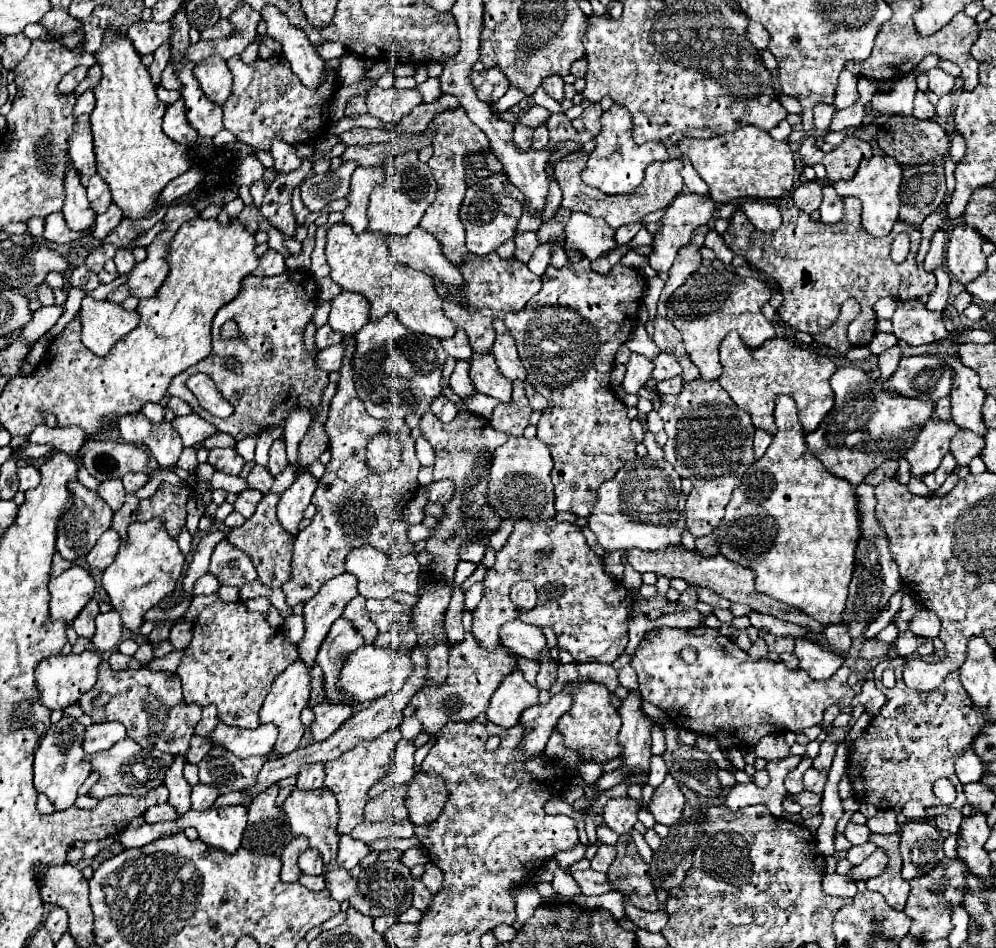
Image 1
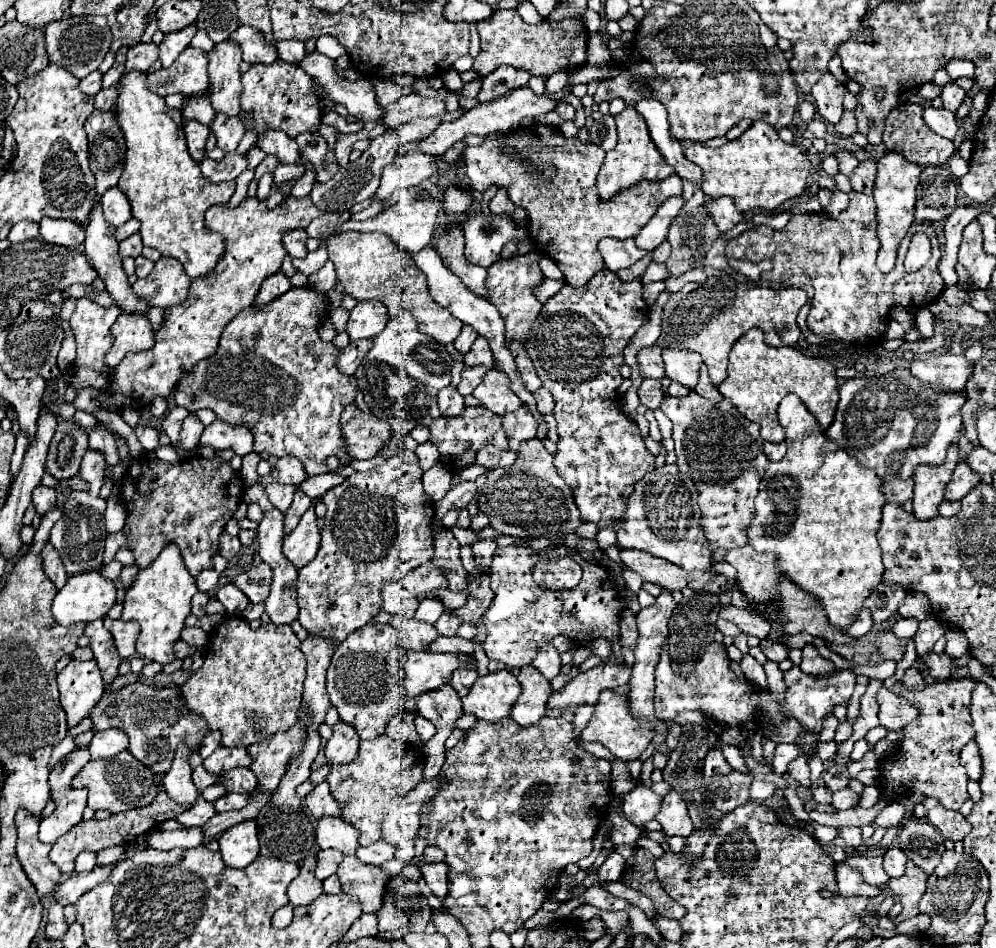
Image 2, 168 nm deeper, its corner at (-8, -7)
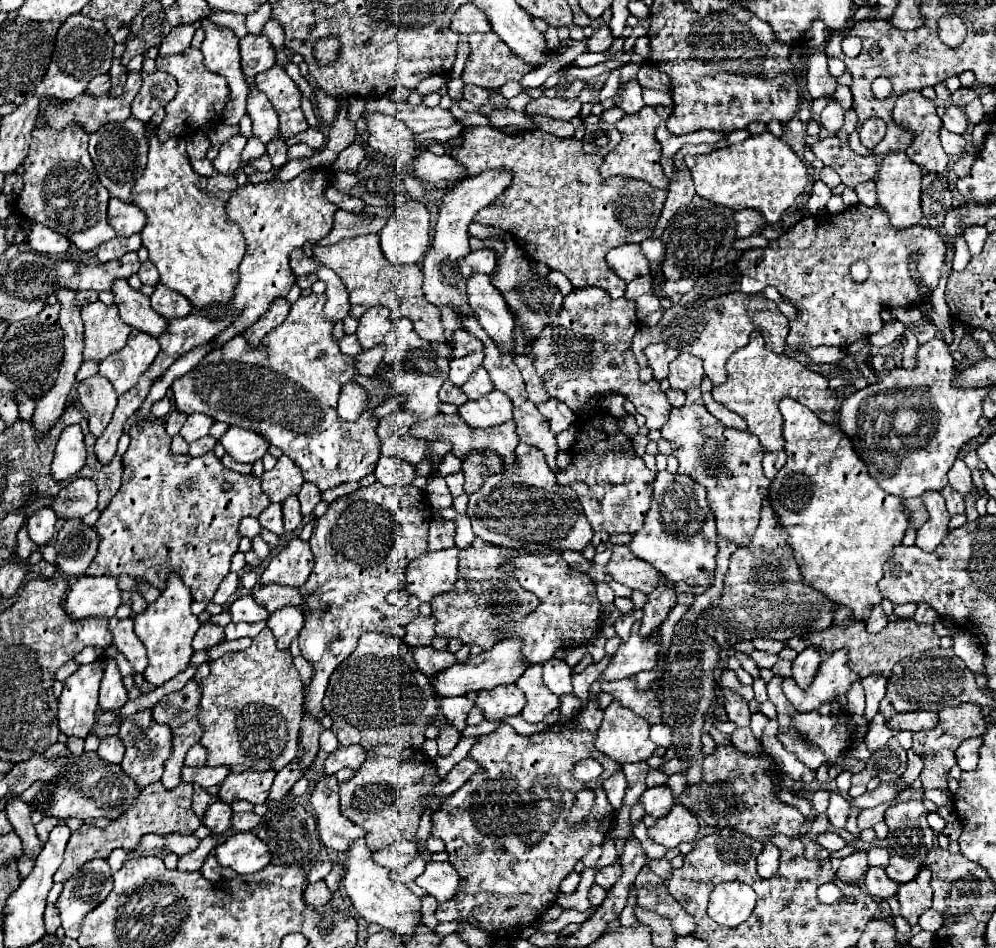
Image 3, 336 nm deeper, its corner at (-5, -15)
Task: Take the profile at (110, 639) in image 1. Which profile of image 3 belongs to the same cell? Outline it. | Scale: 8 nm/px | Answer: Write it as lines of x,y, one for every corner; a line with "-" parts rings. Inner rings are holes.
110,618
110,626
108,628
112,632
112,644
132,664
134,672
142,674
146,664
148,664
148,660
146,660
144,644
138,640
138,636
132,630
132,618
126,618
126,620

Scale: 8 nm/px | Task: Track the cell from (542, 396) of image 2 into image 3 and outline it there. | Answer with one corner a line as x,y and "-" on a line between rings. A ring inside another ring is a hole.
550,398
546,404
540,404
538,410
548,420
554,434
564,432
574,422
574,412
570,412
570,408
566,408
566,404
562,404
560,400

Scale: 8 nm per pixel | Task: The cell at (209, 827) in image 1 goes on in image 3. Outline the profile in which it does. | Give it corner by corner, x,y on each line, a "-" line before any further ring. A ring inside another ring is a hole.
238,832
216,848
216,860
238,874
252,874
270,862
270,852
254,832

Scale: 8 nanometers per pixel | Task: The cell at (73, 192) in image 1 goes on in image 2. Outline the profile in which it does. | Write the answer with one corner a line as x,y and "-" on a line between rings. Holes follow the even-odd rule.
97,204
91,212
91,222
85,228
85,256
89,258
89,262
95,266
95,270
99,272
99,278
105,282
107,292
111,294
111,298
115,300
115,304
123,310
123,312
133,312
133,314
145,314
151,306
145,304
141,298
137,298
137,294
133,292
131,284
129,284
129,276
123,270
121,264
121,256
119,256
119,242
113,236
115,226
111,226
109,222
105,222
103,212
101,212
101,204

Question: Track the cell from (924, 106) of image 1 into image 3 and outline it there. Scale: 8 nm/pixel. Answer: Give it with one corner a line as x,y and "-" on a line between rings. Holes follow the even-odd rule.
946,128
940,130
940,142
942,142
942,148
952,154
952,156
958,156
966,150
966,140
964,136
960,134
954,134
954,132
948,132

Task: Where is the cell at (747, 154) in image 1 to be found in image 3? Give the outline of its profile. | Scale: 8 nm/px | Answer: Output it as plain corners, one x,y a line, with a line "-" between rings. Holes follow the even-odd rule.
770,132
750,136
736,146
724,146
712,150
710,154
686,156
684,162
692,172
698,196
732,210
754,208
762,214
766,224
776,224
782,214
794,206
796,198
808,184
808,172
802,160
790,150
788,144

